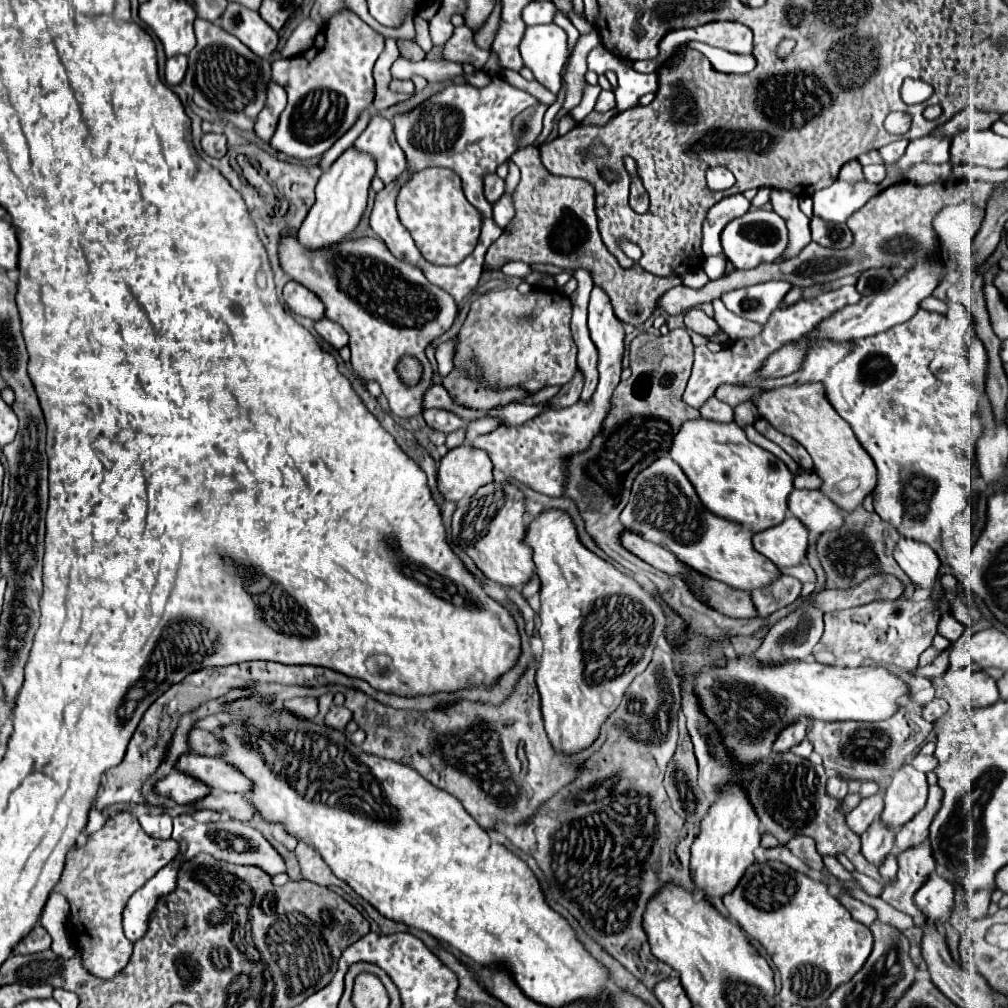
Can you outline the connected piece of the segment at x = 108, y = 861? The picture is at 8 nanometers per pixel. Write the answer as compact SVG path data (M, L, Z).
M131 812L113 814L99 832L89 836L83 848L73 848L67 854L65 870L55 890L71 904L67 926L89 972L99 978L113 978L121 968L127 966L133 944L123 934L121 912L125 910L129 896L177 854L179 846L175 840L151 838Z

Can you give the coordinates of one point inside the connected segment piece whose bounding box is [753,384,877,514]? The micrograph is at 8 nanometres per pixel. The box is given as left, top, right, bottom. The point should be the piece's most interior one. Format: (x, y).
(803, 412)

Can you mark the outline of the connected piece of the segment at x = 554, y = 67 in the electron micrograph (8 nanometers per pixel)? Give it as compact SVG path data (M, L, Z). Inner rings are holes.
M541 24L525 30L521 40L521 56L535 80L553 94L561 90L561 70L569 58L567 34L557 24Z

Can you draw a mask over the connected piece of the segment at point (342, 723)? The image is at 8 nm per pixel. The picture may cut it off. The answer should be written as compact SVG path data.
M331 706L331 710L325 716L325 724L331 728L345 728L347 722L353 718L353 712L349 712L345 706Z

